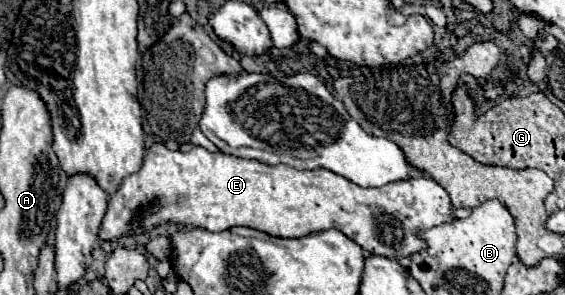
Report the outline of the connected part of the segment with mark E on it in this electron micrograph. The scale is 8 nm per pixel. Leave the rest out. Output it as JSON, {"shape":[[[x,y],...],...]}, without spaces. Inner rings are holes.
{"shape":[[[154,144],[140,168],[140,172],[130,174],[120,190],[110,198],[108,212],[104,216],[100,238],[102,240],[118,240],[128,234],[140,234],[154,228],[160,222],[182,222],[188,226],[204,228],[208,232],[222,232],[232,226],[248,226],[254,230],[268,232],[270,236],[280,238],[302,238],[308,234],[316,234],[322,230],[336,228],[344,232],[348,238],[356,240],[368,254],[386,256],[386,258],[406,258],[426,248],[426,242],[420,238],[420,232],[444,224],[454,222],[454,206],[450,202],[448,192],[430,176],[416,176],[412,180],[402,180],[396,184],[386,184],[384,188],[360,188],[350,180],[328,172],[328,170],[296,170],[284,164],[270,166],[258,160],[228,156],[228,154],[212,154],[200,146],[188,152],[172,152],[164,144]],[[150,202],[158,202],[160,210],[146,216],[146,220],[138,226],[132,224],[134,210],[144,208]]]}

